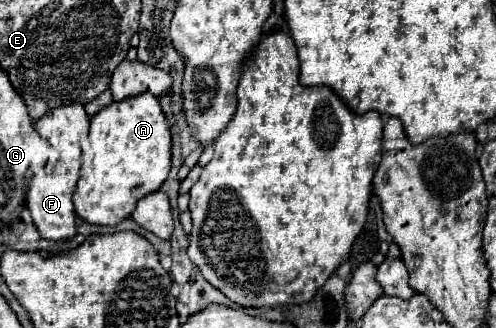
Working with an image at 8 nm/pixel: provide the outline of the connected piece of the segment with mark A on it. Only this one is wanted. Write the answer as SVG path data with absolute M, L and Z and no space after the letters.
M152 93L114 101L90 117L90 135L82 151L74 209L94 225L116 225L130 217L136 201L164 183L170 171L170 129Z

